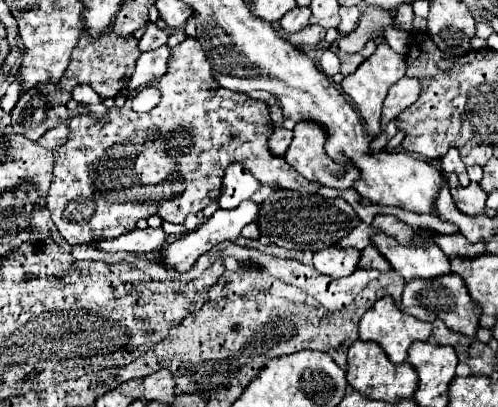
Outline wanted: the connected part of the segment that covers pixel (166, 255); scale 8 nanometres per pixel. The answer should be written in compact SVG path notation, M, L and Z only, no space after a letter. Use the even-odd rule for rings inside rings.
M245 200L239 208L233 208L233 210L217 210L211 218L207 218L201 226L197 226L193 232L187 232L185 236L177 238L175 242L169 242L165 244L161 250L159 250L159 258L157 262L167 266L167 268L173 268L177 272L187 272L191 270L191 266L197 262L197 258L205 252L209 252L215 244L219 242L225 242L225 240L237 240L241 236L241 230L245 224L251 224L257 220L257 214L259 214L259 206L253 204L251 200Z

